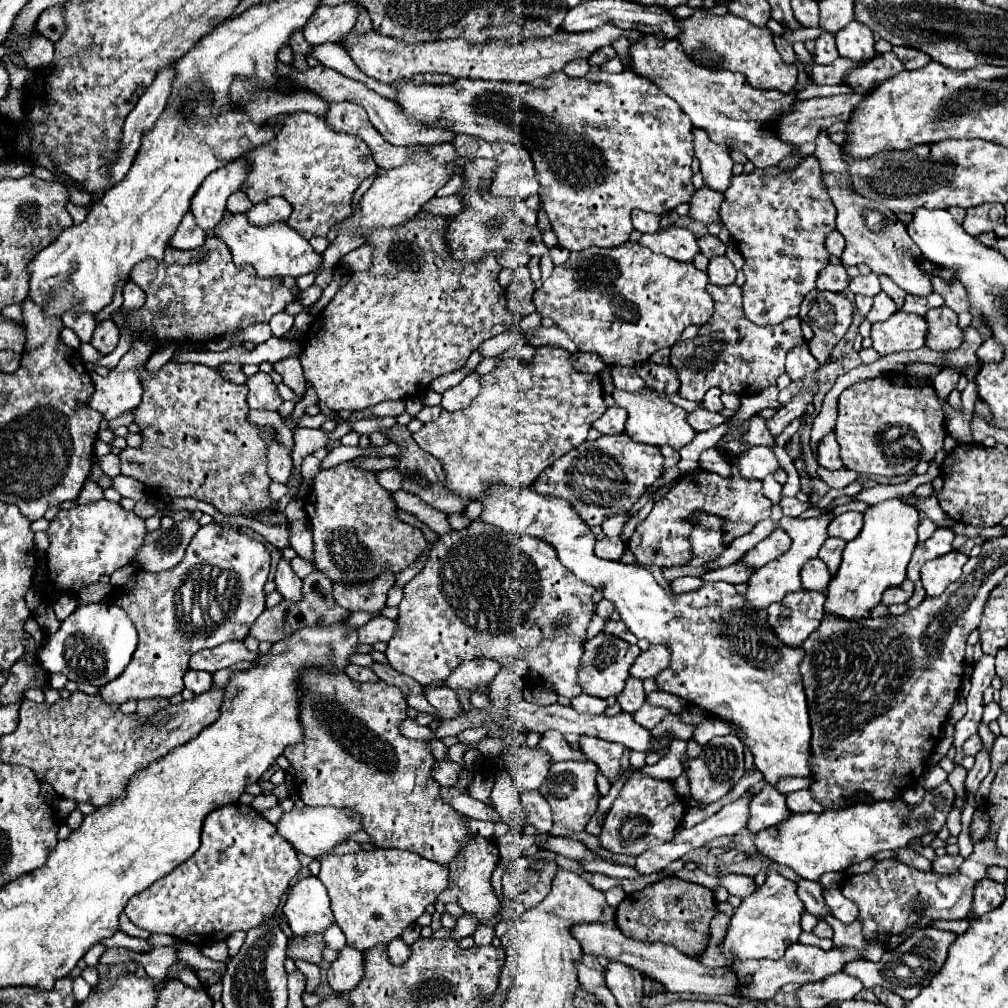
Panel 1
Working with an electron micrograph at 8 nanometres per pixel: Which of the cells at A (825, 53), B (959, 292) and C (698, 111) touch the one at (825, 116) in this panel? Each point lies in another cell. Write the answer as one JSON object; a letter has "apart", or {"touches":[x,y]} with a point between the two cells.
{"A":"apart","B":"apart","C":{"touches":[782,139]}}

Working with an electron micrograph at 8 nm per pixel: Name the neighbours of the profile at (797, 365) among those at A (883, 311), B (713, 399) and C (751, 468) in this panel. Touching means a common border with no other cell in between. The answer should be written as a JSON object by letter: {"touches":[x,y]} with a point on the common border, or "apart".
{"A":"apart","B":"apart","C":"apart"}

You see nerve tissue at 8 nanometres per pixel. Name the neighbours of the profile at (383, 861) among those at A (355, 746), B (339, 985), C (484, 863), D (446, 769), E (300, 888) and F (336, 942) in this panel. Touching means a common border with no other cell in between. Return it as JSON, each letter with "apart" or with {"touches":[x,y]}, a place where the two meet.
{"A":{"touches":[413,852]},"B":{"touches":[354,948]},"C":{"touches":[447,883]},"D":"apart","E":{"touches":[328,897]},"F":{"touches":[342,931]}}

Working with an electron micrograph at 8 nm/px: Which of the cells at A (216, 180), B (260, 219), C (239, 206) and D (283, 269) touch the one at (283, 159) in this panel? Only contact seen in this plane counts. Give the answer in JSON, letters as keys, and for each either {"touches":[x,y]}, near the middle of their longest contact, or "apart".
{"A":{"touches":[246,172]},"B":{"touches":[283,198]},"C":{"touches":[246,195]},"D":{"touches":[296,230]}}

